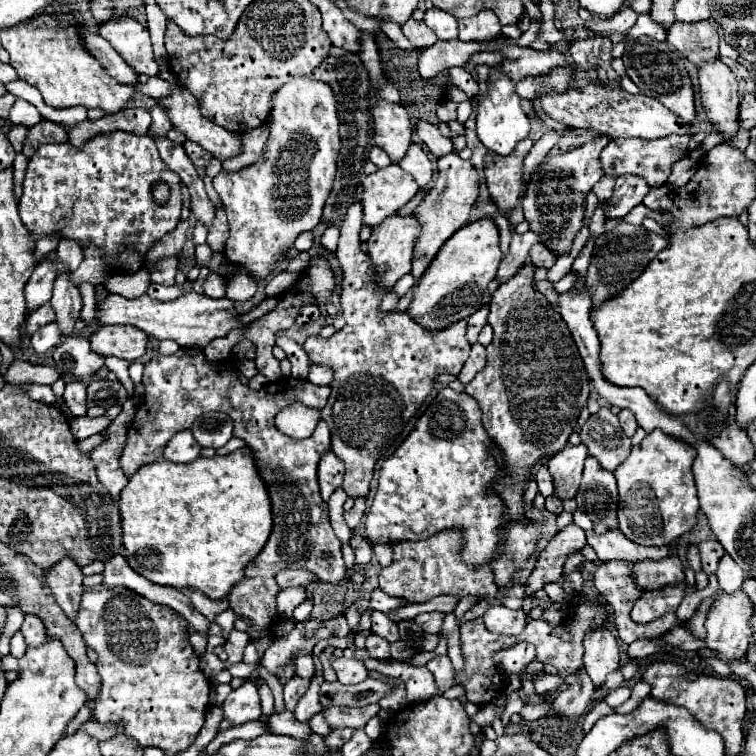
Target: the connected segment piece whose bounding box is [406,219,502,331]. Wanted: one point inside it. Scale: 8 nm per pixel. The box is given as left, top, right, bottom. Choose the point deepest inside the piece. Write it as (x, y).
(456, 285)

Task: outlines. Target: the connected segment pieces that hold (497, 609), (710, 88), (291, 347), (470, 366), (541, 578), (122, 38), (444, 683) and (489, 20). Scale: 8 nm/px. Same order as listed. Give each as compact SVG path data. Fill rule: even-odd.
M490 605L484 613L484 625L492 633L518 635L526 627L526 615L522 611L506 609L504 605Z
M716 59L704 63L698 69L698 83L702 107L708 115L708 121L714 125L714 131L718 131L724 137L724 143L730 143L740 127L740 97L736 91L734 73L720 59Z
M287 336L278 337L275 344L285 352L291 363L291 377L307 379L310 368L309 358L302 346Z
M476 343L476 345L472 345L470 357L468 357L468 361L464 363L464 367L462 367L462 371L460 371L458 381L460 381L462 385L470 383L470 381L474 379L474 375L476 375L478 371L482 371L484 365L486 365L486 349Z
M568 525L562 533L558 533L538 555L536 567L526 581L526 595L540 591L546 583L560 581L564 561L570 551L582 549L586 545L586 533L578 525Z
M120 17L104 23L98 33L110 41L118 55L138 73L146 77L158 75L158 63L152 53L148 29L132 17Z
M440 655L440 657L434 657L426 663L426 667L430 669L430 673L434 675L436 679L436 695L442 695L446 689L452 687L452 675L454 675L454 669L452 669L452 663L448 659L448 655Z
M480 11L478 15L470 19L458 21L460 35L458 39L462 41L490 41L500 35L500 21L492 11Z

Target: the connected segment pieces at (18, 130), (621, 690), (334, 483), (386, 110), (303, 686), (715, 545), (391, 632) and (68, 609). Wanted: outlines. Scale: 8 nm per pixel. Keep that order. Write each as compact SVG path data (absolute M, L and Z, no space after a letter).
M12 127L12 129L10 129L10 133L8 133L8 139L10 139L12 147L14 147L18 153L22 153L22 145L24 145L24 133L26 133L26 131L28 131L26 127Z
M622 685L622 687L618 687L618 689L612 689L612 691L604 697L604 701L606 701L612 709L616 709L616 707L622 705L628 697L630 697L630 689L628 689L626 685Z
M328 451L318 465L318 483L324 501L330 499L334 489L342 487L342 477L344 477L344 463L332 451Z
M378 99L372 109L374 143L398 163L412 143L412 125L408 111L400 103Z
M300 677L290 679L284 685L284 703L286 703L286 709L294 711L298 699L308 691L308 687L310 687L310 681L306 681L306 679L300 679Z
M708 539L708 541L702 541L700 543L700 557L702 557L702 569L708 573L708 575L714 575L716 569L718 569L718 563L720 559L724 557L724 549L722 545L716 541L716 539Z
M372 611L372 631L384 639L388 639L390 643L398 641L400 635L398 635L398 625L392 623L388 619L386 613L380 613L380 611Z
M64 557L48 573L48 585L52 589L52 595L56 597L58 605L68 615L68 619L72 621L78 615L80 597L84 593L82 579L84 579L82 569L70 557Z

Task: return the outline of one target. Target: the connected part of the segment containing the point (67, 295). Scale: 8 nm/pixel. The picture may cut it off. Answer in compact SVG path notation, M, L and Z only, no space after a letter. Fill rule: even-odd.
M62 271L56 277L54 283L54 295L52 295L52 307L56 311L56 319L58 319L58 327L62 329L64 335L70 335L70 331L74 329L76 319L80 317L80 309L82 309L82 297L78 287L70 281L72 271Z

